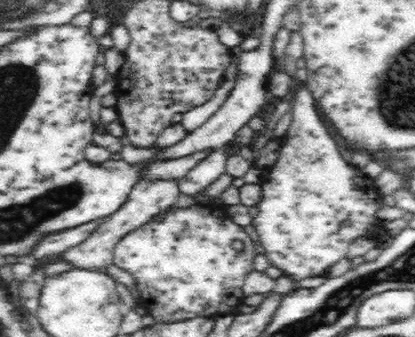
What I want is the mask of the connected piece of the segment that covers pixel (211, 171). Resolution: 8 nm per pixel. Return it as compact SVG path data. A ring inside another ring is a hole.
M232 140L218 149L213 149L205 161L180 178L180 192L191 196L204 193L220 175L227 174L228 158L238 155L241 148L240 144Z

